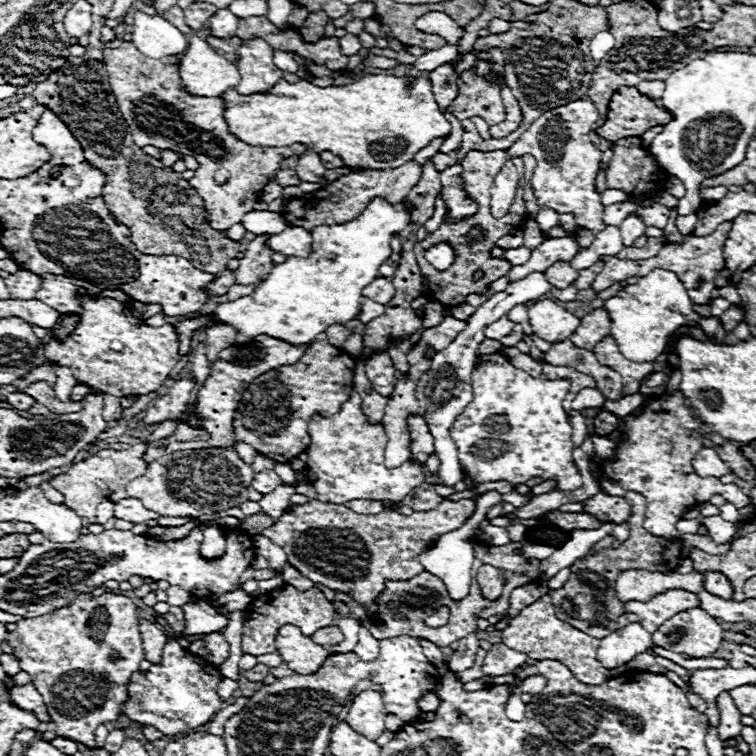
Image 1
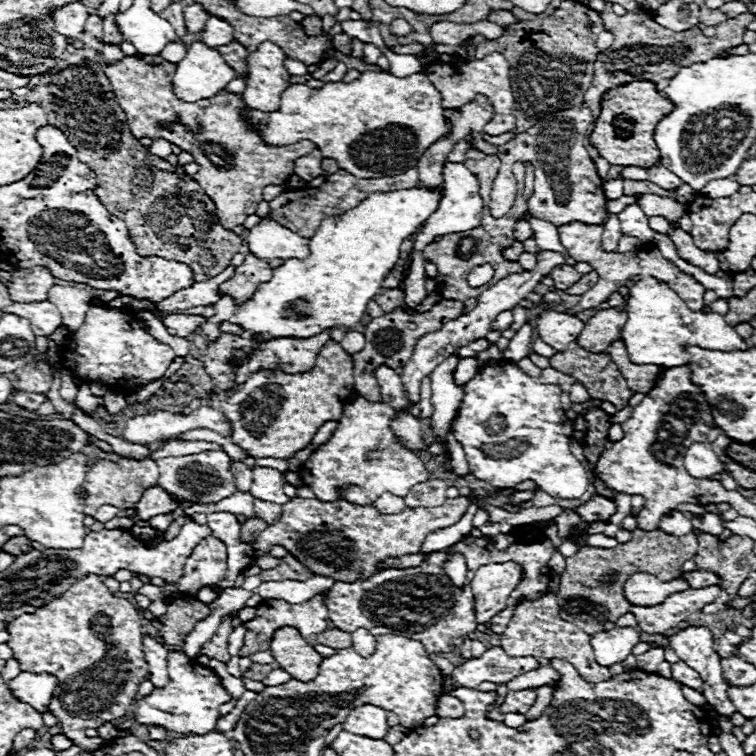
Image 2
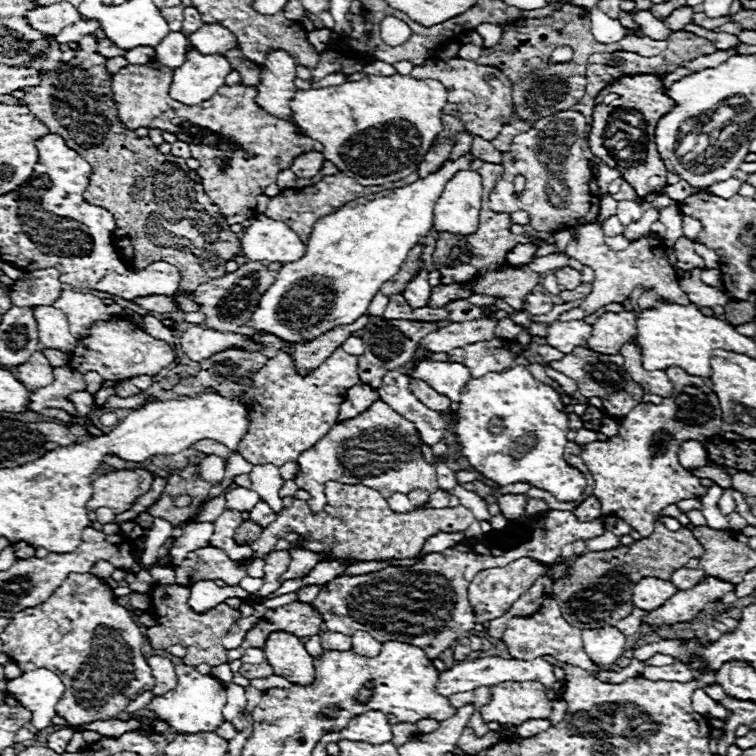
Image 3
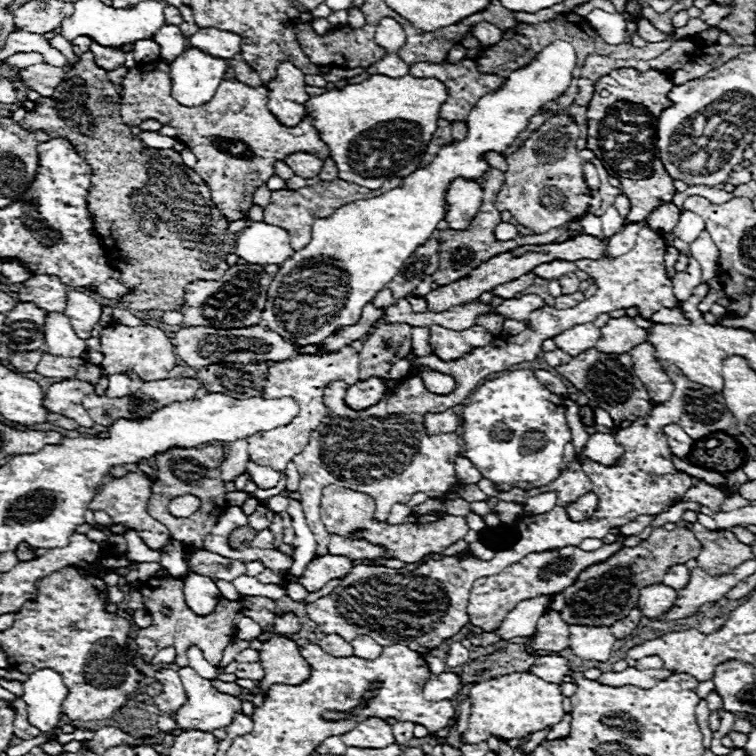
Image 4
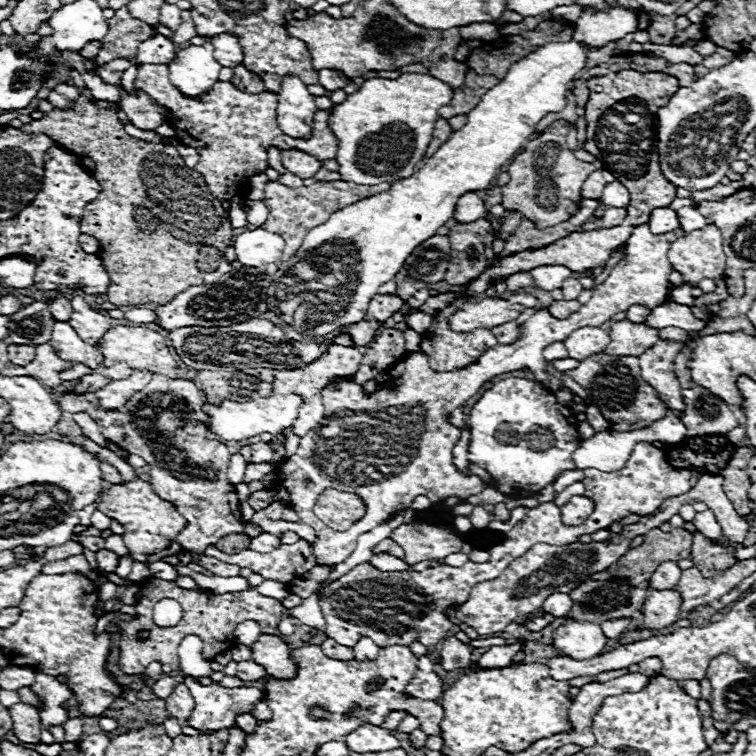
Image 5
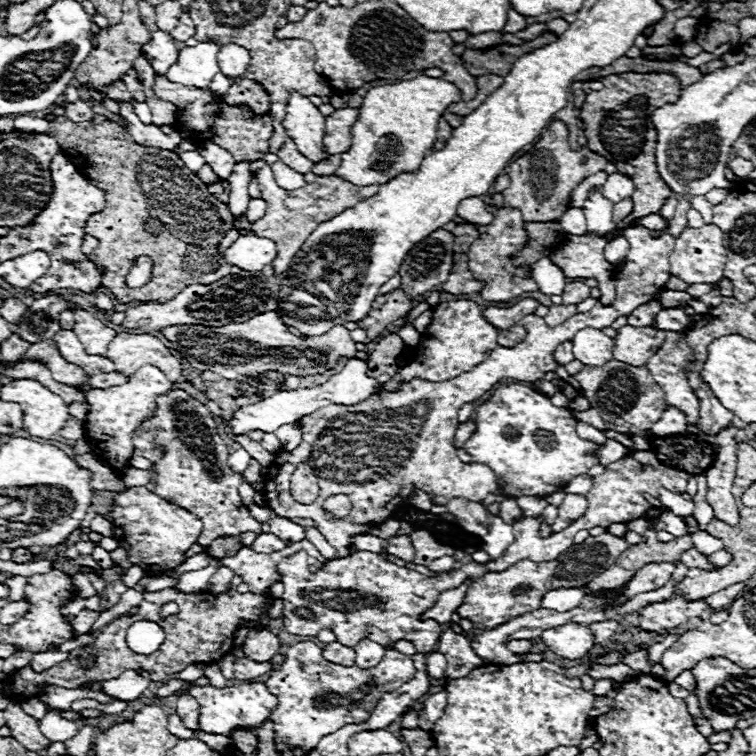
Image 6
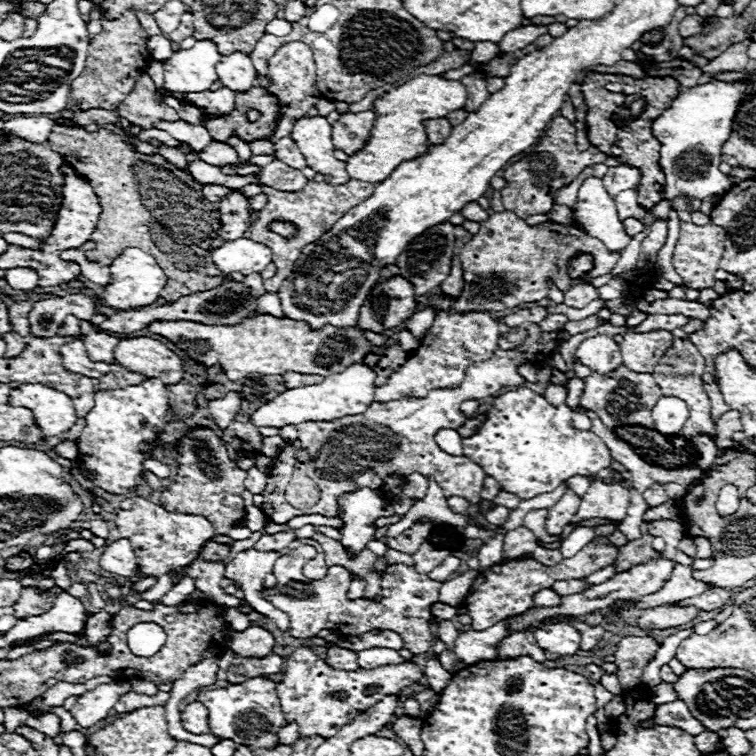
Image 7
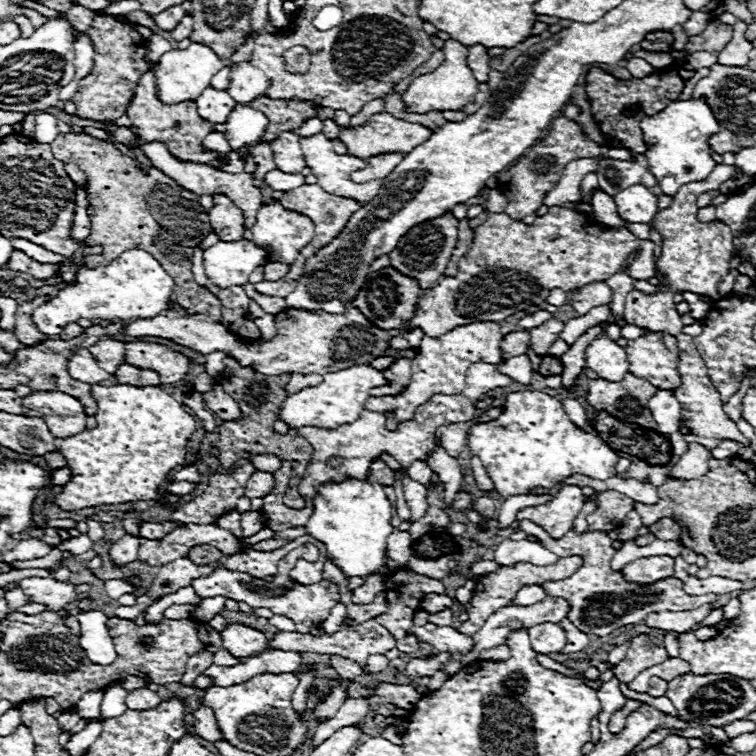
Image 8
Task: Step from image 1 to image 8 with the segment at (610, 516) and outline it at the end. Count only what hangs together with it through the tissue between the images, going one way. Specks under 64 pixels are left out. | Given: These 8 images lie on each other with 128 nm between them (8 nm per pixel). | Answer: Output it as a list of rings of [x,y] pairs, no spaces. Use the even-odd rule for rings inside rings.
[[[564,486],[554,500],[538,506],[528,506],[516,514],[516,520],[530,520],[542,526],[552,538],[562,538],[572,530],[574,520],[584,506],[586,496],[580,486]]]

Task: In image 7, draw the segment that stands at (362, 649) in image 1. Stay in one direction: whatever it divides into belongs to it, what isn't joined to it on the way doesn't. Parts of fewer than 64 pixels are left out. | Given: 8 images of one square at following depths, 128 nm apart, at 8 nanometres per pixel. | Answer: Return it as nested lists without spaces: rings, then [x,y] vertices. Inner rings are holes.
[[[370,648],[358,654],[358,666],[366,670],[386,666],[386,664],[402,664],[402,662],[406,660],[396,650],[390,650],[390,648]]]

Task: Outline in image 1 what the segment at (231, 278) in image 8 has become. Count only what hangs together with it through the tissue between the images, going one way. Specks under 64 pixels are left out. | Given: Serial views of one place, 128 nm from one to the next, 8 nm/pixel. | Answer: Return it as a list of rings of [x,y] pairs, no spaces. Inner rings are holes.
[[[290,226],[284,232],[274,234],[266,240],[266,246],[272,252],[280,252],[284,256],[296,256],[296,258],[306,258],[310,254],[310,244],[312,244],[312,234],[300,226]]]

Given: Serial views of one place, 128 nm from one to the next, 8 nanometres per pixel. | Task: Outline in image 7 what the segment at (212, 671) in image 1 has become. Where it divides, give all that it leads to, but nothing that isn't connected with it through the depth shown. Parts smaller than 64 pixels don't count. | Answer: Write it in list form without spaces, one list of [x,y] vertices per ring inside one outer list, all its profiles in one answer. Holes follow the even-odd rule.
[[[264,676],[250,678],[242,684],[230,684],[226,688],[200,692],[198,702],[202,702],[208,708],[208,722],[214,736],[226,738],[250,748],[268,748],[268,750],[276,748],[280,744],[276,740],[278,728],[288,724],[280,710],[276,682]]]

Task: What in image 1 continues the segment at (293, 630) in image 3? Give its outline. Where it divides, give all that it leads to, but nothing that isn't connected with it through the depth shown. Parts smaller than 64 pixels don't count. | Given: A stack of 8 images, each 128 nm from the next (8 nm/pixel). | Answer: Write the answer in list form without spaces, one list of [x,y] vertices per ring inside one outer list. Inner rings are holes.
[[[286,584],[282,588],[276,588],[272,592],[262,594],[260,598],[256,598],[248,606],[248,610],[244,614],[242,652],[244,654],[254,654],[254,656],[274,652],[276,650],[276,646],[274,646],[276,630],[284,624],[298,626],[302,630],[302,634],[312,636],[316,630],[320,630],[322,626],[330,626],[332,622],[334,622],[334,608],[318,588],[312,588],[308,592],[298,592],[294,586]]]

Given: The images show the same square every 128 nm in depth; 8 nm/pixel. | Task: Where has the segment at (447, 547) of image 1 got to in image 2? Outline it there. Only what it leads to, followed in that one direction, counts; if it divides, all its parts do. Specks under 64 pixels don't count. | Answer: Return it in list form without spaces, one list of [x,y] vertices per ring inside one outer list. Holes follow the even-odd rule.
[[[412,554],[406,558],[390,558],[386,562],[378,562],[378,566],[384,566],[384,568],[416,568],[424,560],[424,556],[426,554]],[[450,554],[450,560],[444,564],[446,568],[446,574],[448,578],[456,584],[456,586],[462,586],[464,584],[464,578],[466,578],[466,562],[460,554]]]

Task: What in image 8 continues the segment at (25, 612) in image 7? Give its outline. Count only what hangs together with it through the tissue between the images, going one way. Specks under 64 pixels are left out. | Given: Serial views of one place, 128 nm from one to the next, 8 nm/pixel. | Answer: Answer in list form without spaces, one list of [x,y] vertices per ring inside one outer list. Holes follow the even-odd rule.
[[[24,578],[18,584],[26,596],[36,602],[48,606],[48,610],[58,612],[64,604],[78,600],[76,586],[70,582],[56,582],[54,578]]]

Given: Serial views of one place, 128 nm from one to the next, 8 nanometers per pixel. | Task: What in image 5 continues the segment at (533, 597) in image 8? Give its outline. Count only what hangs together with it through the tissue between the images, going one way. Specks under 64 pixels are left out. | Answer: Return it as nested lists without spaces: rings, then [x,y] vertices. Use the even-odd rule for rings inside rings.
[[[552,594],[550,598],[546,598],[546,602],[542,606],[542,610],[552,616],[566,616],[570,608],[572,608],[570,594]]]

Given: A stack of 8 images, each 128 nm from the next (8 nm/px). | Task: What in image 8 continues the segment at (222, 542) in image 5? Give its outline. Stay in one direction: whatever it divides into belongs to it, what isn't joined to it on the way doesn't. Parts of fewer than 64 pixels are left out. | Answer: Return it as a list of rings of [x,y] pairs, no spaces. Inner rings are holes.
[[[194,546],[186,558],[194,564],[214,564],[222,558],[222,552],[218,552],[214,546]]]

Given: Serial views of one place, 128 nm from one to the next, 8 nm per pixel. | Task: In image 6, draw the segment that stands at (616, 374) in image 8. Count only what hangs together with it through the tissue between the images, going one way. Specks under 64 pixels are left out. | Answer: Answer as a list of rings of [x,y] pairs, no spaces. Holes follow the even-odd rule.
[[[584,328],[572,338],[574,358],[580,360],[584,366],[604,366],[614,358],[612,350],[614,340],[606,336],[602,330]]]

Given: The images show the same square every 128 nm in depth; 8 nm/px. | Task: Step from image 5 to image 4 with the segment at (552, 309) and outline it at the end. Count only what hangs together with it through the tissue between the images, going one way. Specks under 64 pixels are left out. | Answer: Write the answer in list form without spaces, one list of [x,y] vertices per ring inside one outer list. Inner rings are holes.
[[[576,292],[576,294],[572,294],[572,296],[558,296],[554,308],[558,308],[558,310],[574,308],[574,306],[578,306],[582,300],[584,300],[584,294],[582,294],[582,292]]]

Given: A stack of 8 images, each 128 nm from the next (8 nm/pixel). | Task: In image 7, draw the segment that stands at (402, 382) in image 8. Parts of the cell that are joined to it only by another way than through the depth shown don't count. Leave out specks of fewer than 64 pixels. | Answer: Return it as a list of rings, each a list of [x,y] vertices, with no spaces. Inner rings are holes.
[[[392,344],[384,350],[384,354],[380,356],[378,366],[374,366],[374,372],[378,374],[376,378],[376,386],[386,384],[386,380],[390,378],[390,374],[394,374],[396,370],[400,370],[408,360],[408,352],[404,352],[400,348],[400,344]]]

